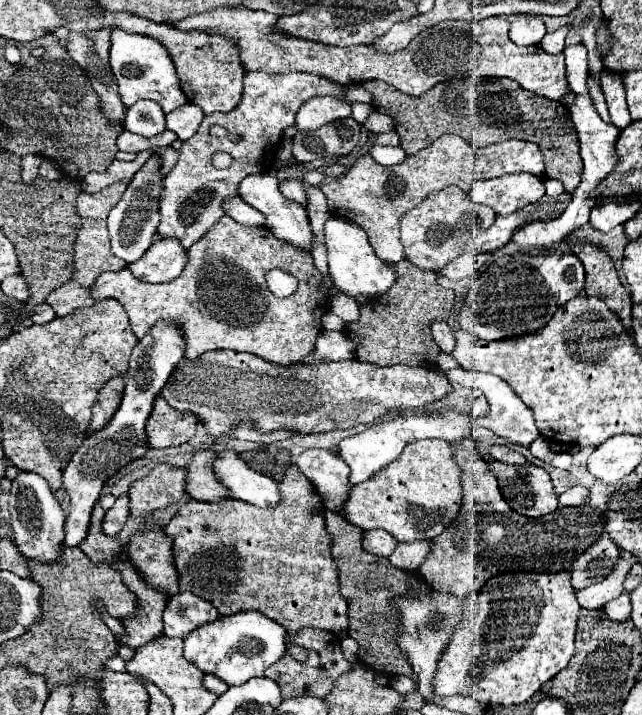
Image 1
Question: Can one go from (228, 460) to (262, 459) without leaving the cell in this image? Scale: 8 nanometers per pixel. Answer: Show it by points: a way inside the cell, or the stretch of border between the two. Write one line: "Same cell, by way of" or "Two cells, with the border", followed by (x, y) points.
Two cells, with the border (239, 454), (248, 467), (268, 475), (268, 477), (272, 477), (272, 479), (279, 482)

